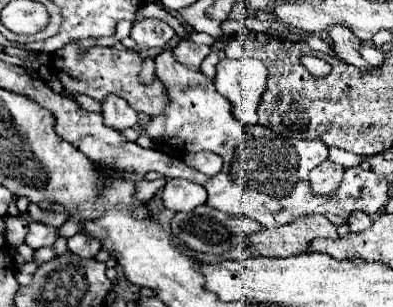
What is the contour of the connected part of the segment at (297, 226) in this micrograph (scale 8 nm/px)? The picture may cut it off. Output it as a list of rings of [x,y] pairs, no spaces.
[[[311,214],[297,218],[287,226],[265,228],[251,234],[249,246],[261,256],[295,256],[307,252],[313,238],[339,238],[339,234],[327,218]]]

